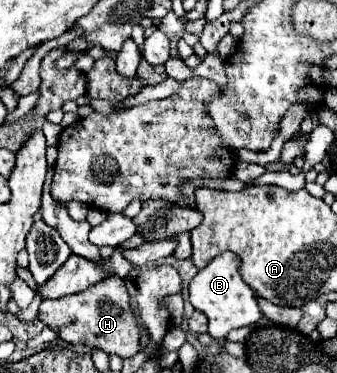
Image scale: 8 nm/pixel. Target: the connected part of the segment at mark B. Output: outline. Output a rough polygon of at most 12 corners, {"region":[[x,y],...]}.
{"region":[[219,254],[189,284],[209,334],[261,318],[257,296],[239,258]]}

